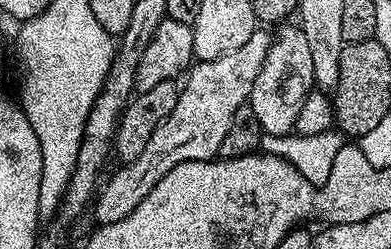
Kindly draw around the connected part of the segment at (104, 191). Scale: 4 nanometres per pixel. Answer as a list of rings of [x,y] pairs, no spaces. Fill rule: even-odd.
[[[262,27],[255,28],[251,37],[236,51],[228,51],[228,55],[220,55],[220,59],[208,59],[191,64],[180,85],[179,99],[172,113],[159,123],[152,133],[147,147],[140,157],[123,164],[110,177],[110,182],[97,190],[96,200],[92,205],[95,222],[98,225],[116,223],[136,207],[180,163],[189,161],[209,161],[219,156],[220,145],[231,126],[232,117],[241,105],[247,104],[256,77],[271,45],[271,34]]]

